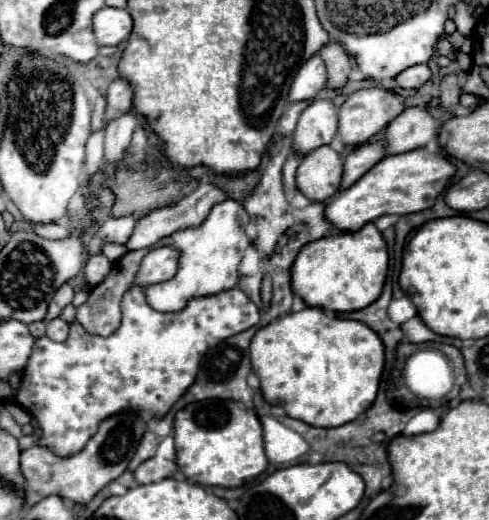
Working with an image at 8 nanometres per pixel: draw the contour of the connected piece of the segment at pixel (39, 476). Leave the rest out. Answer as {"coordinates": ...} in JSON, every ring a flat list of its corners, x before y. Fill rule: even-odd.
{"coordinates":[[122,411,118,415,112,415,110,419,104,419,96,435,92,435,90,441,86,443,86,447,70,457,60,457,42,445,24,449,20,455,20,471,26,479,26,487,38,491,42,497,60,495,62,499,74,503,88,503,104,485,118,479,126,471,128,461,132,459,144,431,146,431,144,413]]}

